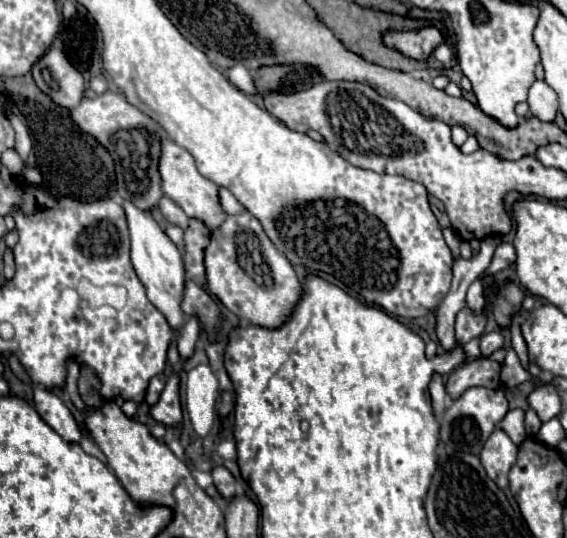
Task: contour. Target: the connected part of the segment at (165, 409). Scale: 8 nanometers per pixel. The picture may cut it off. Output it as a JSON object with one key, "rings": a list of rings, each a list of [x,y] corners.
{"rings":[[[170,375],[168,383],[160,395],[160,401],[150,409],[152,417],[158,423],[164,423],[168,427],[180,427],[182,425],[182,407],[180,407],[180,395],[178,395],[178,375]]]}

